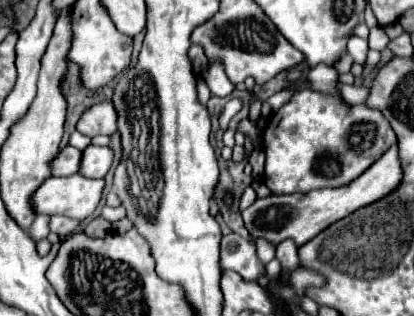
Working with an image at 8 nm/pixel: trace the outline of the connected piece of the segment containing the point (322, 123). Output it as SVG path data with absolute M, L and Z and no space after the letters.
M302 90L294 94L278 112L274 112L266 120L262 132L262 148L266 154L264 184L274 194L310 192L318 188L344 186L352 182L356 176L360 176L370 164L374 164L394 142L396 142L396 134L380 110L368 108L366 104L352 106L336 94Z

